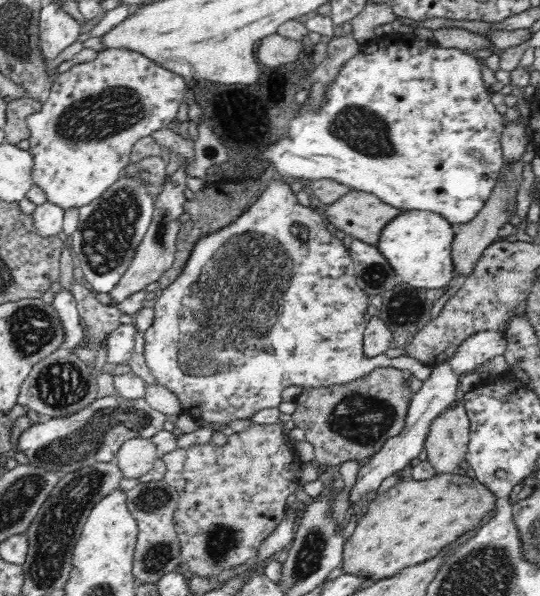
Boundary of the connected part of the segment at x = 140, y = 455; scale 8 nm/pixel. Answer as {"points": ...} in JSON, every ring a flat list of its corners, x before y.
{"points":[[133,437,121,445,114,461,120,466,123,477,140,478,152,469,156,455,156,444,152,442,151,438]]}

